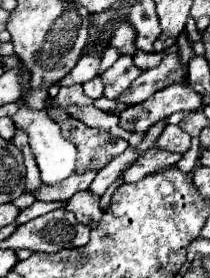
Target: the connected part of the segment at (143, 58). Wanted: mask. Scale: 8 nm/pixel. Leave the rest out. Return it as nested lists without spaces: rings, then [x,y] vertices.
[[[175,43],[172,47],[169,47],[163,52],[160,53],[144,53],[143,51],[138,50],[136,55],[133,56],[134,64],[140,68],[142,71],[156,67],[162,61],[162,58],[170,53],[177,53],[178,45]]]

